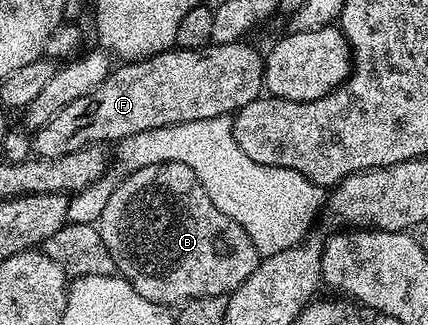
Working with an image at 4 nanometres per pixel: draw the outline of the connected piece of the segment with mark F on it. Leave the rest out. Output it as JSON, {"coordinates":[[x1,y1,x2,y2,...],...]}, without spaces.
{"coordinates":[[246,42,235,44,208,44,199,50,187,50,176,46,168,52,149,56,146,60,131,60,114,67,108,78,91,94,78,98,59,110,32,137,32,151,38,157,50,160,63,154,71,154,91,144,104,145,105,140,120,142,131,134,143,134,143,130,166,128,172,124,196,124,207,118,235,114,247,102,255,102,262,95,265,83,265,61,262,53,256,52]]}

